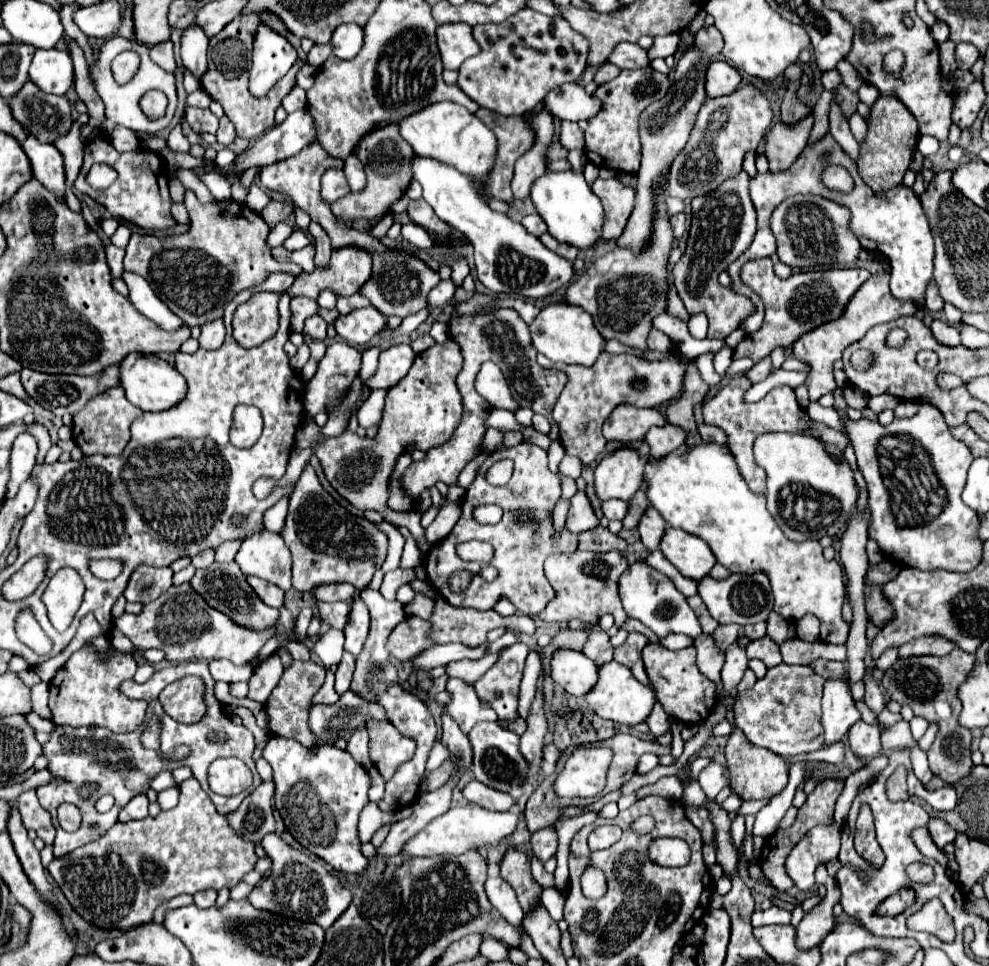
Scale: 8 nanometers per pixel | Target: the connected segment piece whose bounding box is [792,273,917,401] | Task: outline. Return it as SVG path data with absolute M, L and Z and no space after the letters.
M889 273L875 275L869 281L865 281L865 285L849 301L849 305L839 321L831 321L831 323L817 327L815 331L803 335L799 341L795 341L792 345L793 355L799 361L809 363L809 367L811 367L809 377L805 382L809 400L817 401L824 394L833 393L837 389L833 378L833 365L835 361L842 358L845 347L859 341L871 327L875 327L879 323L889 323L889 321L895 321L903 315L915 315L915 313L917 313L915 303L905 303L905 301L899 301L897 297L893 297L893 293L889 289Z

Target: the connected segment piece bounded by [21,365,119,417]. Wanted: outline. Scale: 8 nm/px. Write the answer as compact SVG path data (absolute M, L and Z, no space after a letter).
M23 367L21 369L21 383L25 387L25 391L45 409L49 409L53 415L63 417L63 415L75 415L77 411L81 411L85 407L85 403L103 393L109 387L117 387L119 385L119 367L107 367L103 373L95 373L89 377L81 377L81 375L47 375L47 373L39 373L33 369Z

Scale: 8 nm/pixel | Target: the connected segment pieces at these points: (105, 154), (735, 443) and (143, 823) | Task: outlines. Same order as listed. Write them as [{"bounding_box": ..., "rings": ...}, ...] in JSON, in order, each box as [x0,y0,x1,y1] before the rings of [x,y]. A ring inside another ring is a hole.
[{"bounding_box":[75,133,175,229],"rings":[[[105,133],[85,145],[85,163],[83,163],[81,171],[79,171],[75,187],[77,187],[77,191],[87,193],[95,201],[99,201],[103,207],[107,207],[107,211],[111,215],[117,215],[117,217],[121,217],[125,221],[131,221],[131,223],[135,223],[135,225],[139,225],[143,229],[167,229],[167,227],[171,227],[175,223],[175,219],[169,213],[171,199],[169,199],[165,167],[163,167],[161,157],[157,157],[157,155],[145,151],[145,149],[137,149],[137,151],[131,151],[131,153],[119,153],[107,141]],[[95,161],[109,163],[119,173],[117,181],[105,191],[93,191],[85,181],[85,175],[87,175],[89,167]]]},{"bounding_box":[703,377,847,493],"rings":[[[737,377],[733,381],[729,381],[725,387],[721,387],[721,391],[717,393],[715,399],[711,399],[709,403],[703,405],[703,417],[705,417],[705,423],[711,423],[711,425],[717,425],[721,427],[727,435],[729,435],[729,445],[731,445],[731,451],[735,455],[735,461],[739,465],[739,473],[747,479],[747,485],[753,493],[765,493],[765,473],[761,467],[755,465],[753,461],[753,441],[757,435],[765,433],[765,431],[789,431],[789,433],[805,433],[805,429],[809,425],[813,425],[815,429],[815,435],[825,439],[825,441],[831,441],[835,443],[837,447],[845,449],[847,445],[847,437],[835,429],[829,429],[825,427],[823,423],[815,423],[815,421],[809,421],[803,413],[801,413],[801,407],[795,399],[795,389],[789,387],[789,385],[781,385],[781,387],[775,387],[771,389],[761,401],[757,403],[743,403],[743,393],[751,387],[749,379],[747,377]]]},{"bounding_box":[47,777,255,929],"rings":[[[191,777],[181,783],[181,797],[177,807],[161,811],[157,817],[145,817],[141,821],[119,821],[103,837],[75,849],[67,857],[53,859],[47,869],[73,905],[73,909],[83,919],[105,929],[127,929],[149,923],[153,919],[155,907],[175,895],[193,895],[209,887],[219,891],[221,887],[237,885],[247,871],[253,871],[255,863],[255,843],[243,841],[231,829],[231,825],[227,825],[227,817],[217,813],[215,805],[201,789],[199,781]]]}]

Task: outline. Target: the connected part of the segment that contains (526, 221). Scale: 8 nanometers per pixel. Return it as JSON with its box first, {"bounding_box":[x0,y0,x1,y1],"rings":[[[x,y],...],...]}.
{"bounding_box":[521,213,547,237],"rings":[[[537,213],[525,215],[521,223],[523,223],[523,227],[525,227],[531,235],[535,235],[535,237],[539,237],[541,233],[545,233],[545,231],[547,231],[547,225],[543,223],[543,219],[541,219]]]}

